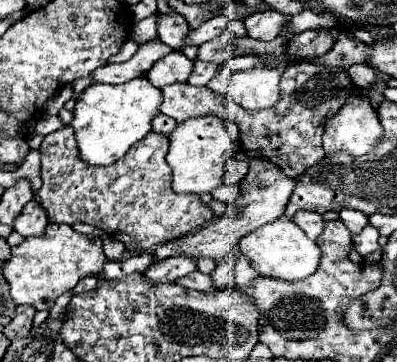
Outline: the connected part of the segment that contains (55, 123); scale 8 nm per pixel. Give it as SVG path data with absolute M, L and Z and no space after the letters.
M41 117L35 125L35 133L41 133L41 135L49 135L53 131L57 131L59 127L63 127L63 121L59 117Z

